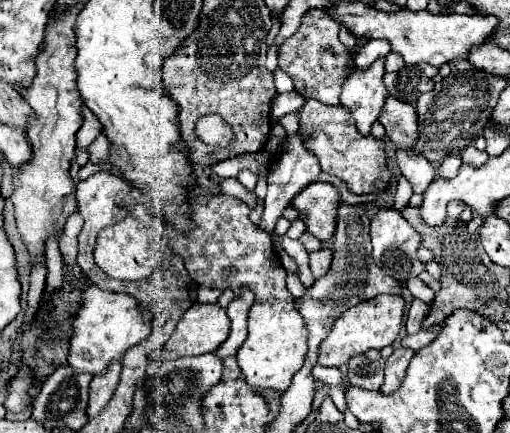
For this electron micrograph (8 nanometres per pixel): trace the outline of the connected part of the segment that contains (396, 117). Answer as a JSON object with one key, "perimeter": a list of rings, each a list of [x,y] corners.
{"perimeter":[[[394,96],[386,98],[386,104],[378,116],[378,122],[386,128],[386,136],[398,148],[412,148],[418,138],[418,120],[416,110],[408,102],[402,102]]]}

